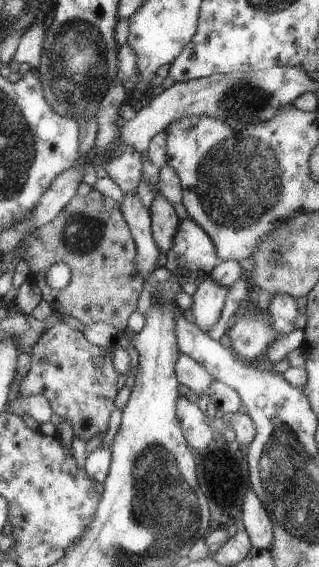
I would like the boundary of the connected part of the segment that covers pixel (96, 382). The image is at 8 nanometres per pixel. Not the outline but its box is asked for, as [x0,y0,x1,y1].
[19,323,117,441]

